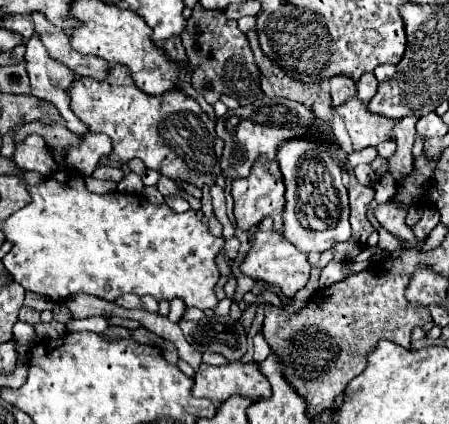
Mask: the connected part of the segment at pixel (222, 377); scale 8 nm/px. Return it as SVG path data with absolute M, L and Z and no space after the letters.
M229 362L223 366L211 366L211 364L201 364L199 370L195 372L195 384L191 388L191 394L195 398L209 398L209 400L219 400L217 404L221 404L223 400L227 400L233 394L239 396L247 396L251 400L255 398L267 398L271 394L271 386L267 382L267 378L259 372L259 364L251 362L251 364L243 364L243 362Z

